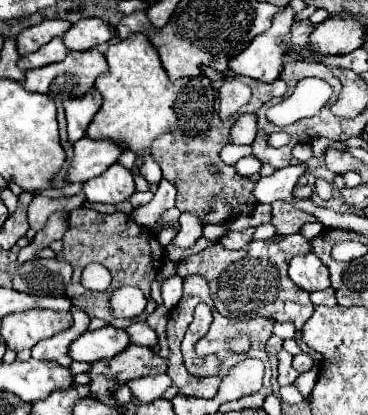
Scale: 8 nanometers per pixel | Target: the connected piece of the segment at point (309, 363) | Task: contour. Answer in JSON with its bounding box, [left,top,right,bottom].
[293,354,313,374]

